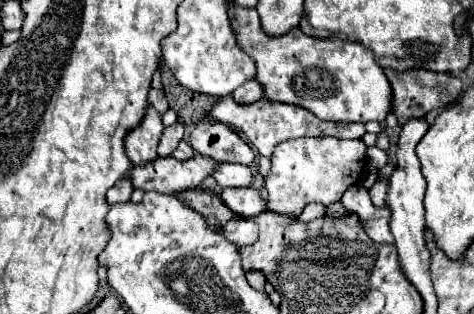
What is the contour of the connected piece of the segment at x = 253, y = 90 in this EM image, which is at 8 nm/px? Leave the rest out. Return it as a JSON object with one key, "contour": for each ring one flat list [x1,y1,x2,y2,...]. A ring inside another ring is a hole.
{"contour":[[250,80,250,82,242,84,240,88,236,88,232,92,232,98,238,104,252,104,252,102,258,102,260,98,264,98,264,92,262,92,262,86,256,80]]}

